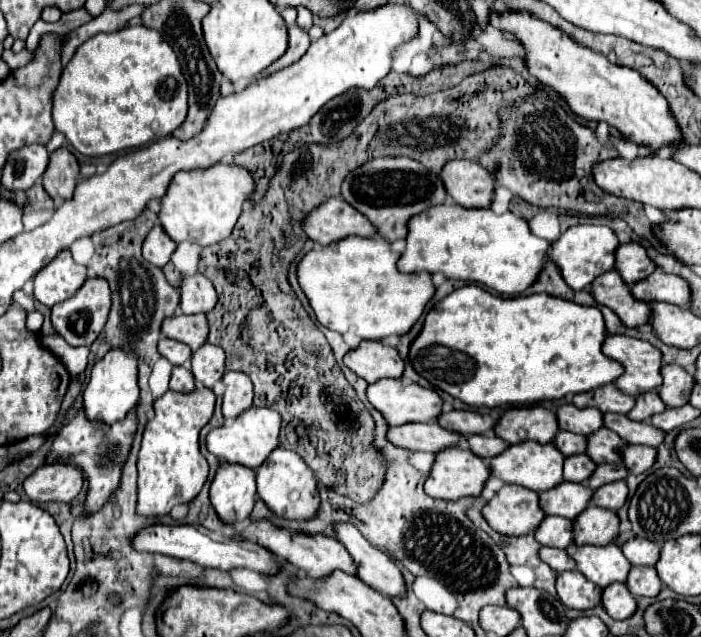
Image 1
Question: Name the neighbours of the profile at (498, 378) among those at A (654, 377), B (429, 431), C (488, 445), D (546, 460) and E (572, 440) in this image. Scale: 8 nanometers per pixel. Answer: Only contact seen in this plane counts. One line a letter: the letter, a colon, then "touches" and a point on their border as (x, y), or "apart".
A: touches (612, 358)
B: apart
C: apart
D: apart
E: apart

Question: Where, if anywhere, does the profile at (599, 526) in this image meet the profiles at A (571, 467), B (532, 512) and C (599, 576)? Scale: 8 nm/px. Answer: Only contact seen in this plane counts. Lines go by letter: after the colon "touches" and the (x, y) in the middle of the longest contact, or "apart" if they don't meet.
A: apart
B: apart
C: touches (593, 544)

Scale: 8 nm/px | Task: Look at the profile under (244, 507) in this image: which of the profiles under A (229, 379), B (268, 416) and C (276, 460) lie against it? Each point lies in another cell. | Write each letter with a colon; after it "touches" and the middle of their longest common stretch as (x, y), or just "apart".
A: apart
B: touches (239, 463)
C: touches (255, 484)

